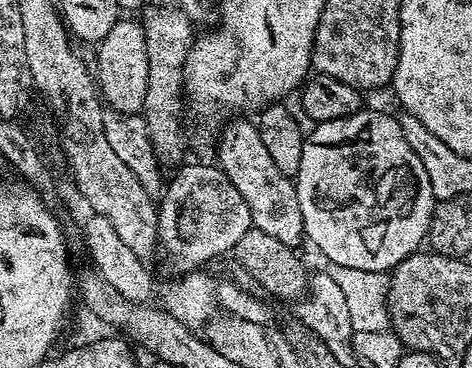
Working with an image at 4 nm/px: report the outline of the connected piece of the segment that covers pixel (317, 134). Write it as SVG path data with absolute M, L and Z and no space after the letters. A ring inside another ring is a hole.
M361 108L353 114L346 115L345 118L315 123L311 129L307 131L302 144L302 164L294 179L298 192L298 204L302 204L305 239L309 243L312 241L320 249L321 256L329 258L327 261L333 266L362 268L362 272L390 272L399 262L406 260L406 256L417 253L425 245L428 236L428 225L432 219L432 209L435 208L437 199L432 197L430 176L426 176L426 168L422 168L422 160L418 160L418 156L414 156L414 148L406 144L406 136L402 136L399 121L395 117L391 118L390 115L383 114L380 110Z

